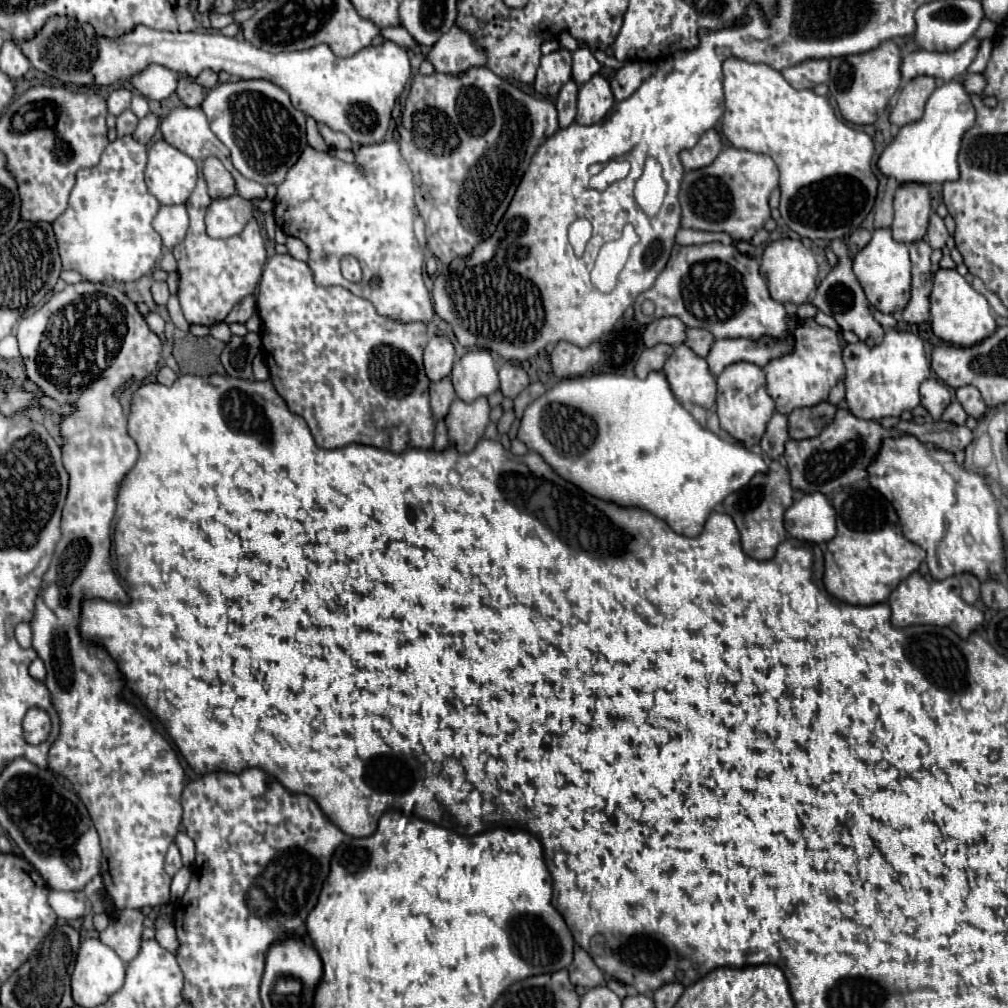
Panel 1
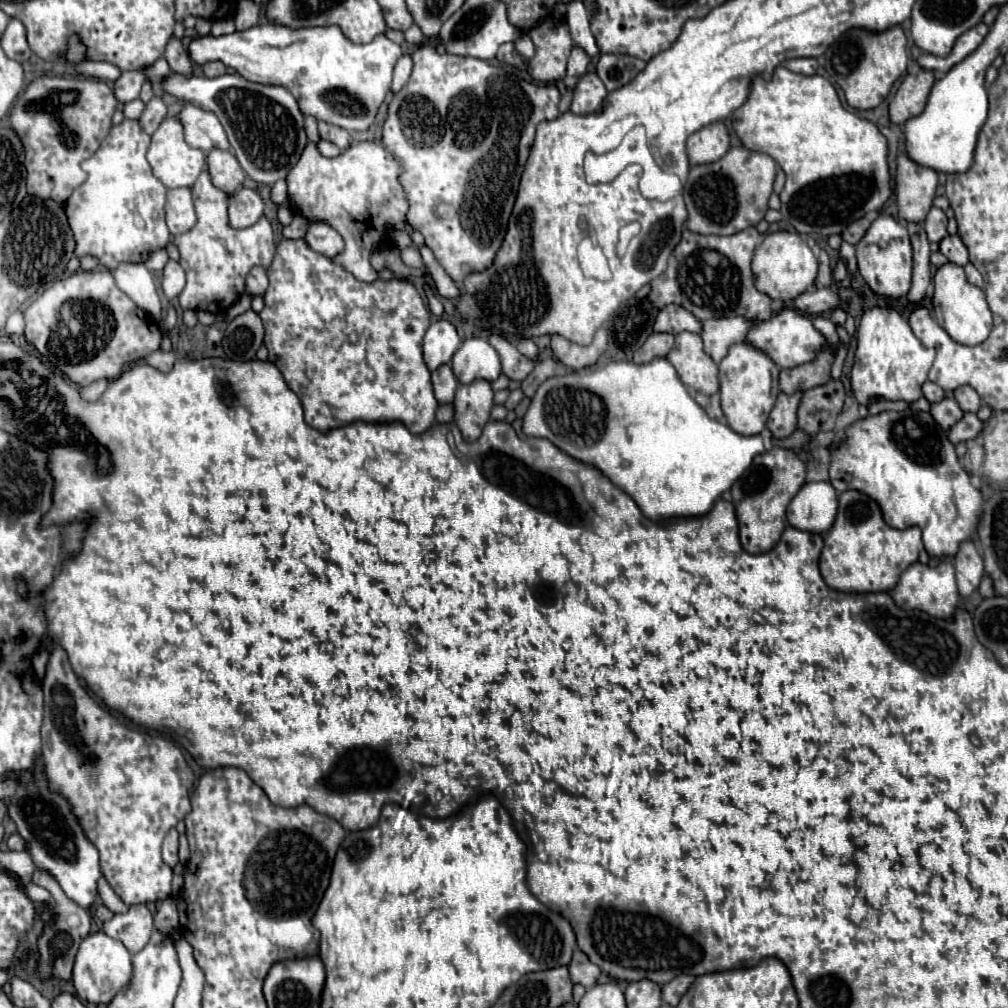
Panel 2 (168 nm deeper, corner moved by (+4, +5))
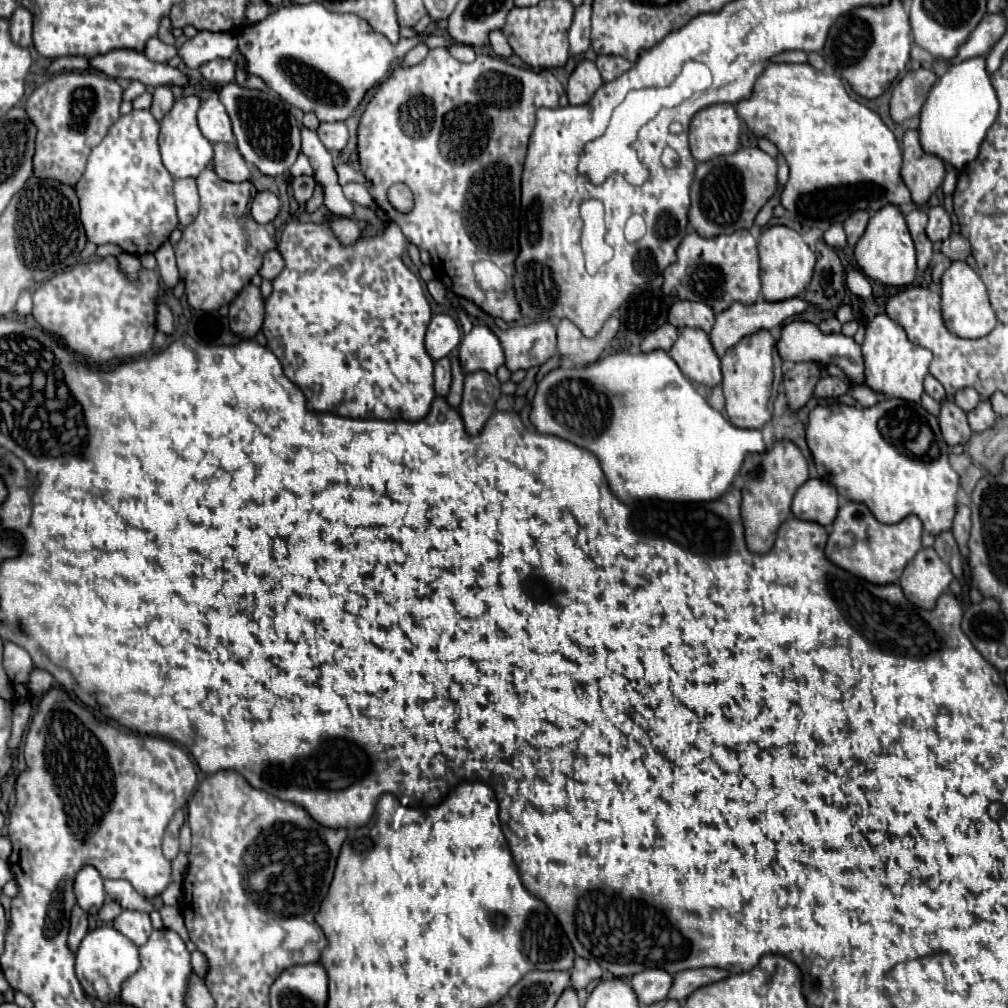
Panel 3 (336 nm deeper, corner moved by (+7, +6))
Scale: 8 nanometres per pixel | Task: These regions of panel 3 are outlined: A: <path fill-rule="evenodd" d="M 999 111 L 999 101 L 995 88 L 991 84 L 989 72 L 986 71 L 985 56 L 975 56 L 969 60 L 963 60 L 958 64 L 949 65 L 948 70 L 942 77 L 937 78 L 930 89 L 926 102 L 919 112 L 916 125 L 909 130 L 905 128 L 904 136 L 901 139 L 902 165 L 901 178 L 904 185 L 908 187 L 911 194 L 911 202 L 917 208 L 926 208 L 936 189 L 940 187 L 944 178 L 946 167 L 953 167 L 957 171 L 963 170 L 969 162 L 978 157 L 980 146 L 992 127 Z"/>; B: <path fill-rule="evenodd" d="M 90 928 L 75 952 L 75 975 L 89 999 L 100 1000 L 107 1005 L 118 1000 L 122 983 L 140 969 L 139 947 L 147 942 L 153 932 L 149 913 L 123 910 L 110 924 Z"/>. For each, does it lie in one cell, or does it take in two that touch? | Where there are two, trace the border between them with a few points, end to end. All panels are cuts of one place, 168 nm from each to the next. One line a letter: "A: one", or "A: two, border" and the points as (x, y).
A: two, border (915, 126), (918, 133), (918, 141), (922, 148), (926, 152), (938, 156), (946, 166)
B: two, border (109, 924), (124, 935), (138, 947)

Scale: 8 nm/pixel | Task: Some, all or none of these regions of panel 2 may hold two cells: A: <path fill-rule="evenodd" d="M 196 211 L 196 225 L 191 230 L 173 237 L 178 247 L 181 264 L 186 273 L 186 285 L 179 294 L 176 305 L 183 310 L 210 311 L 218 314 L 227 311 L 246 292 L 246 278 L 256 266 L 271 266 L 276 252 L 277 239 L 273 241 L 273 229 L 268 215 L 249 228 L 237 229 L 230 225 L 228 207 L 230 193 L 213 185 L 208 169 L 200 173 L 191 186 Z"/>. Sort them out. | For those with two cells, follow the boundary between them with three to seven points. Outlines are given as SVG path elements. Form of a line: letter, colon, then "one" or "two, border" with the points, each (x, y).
A: one

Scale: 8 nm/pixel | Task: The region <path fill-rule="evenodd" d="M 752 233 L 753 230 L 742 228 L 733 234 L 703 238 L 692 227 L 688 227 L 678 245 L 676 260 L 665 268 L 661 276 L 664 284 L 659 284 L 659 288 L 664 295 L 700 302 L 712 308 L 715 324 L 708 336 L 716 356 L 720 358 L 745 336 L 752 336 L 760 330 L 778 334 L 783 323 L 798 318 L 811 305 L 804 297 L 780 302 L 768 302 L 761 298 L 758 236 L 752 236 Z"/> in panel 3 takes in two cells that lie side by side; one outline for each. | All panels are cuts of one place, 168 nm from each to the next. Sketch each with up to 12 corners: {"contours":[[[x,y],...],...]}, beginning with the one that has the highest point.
{"contours":[[[688,227],[659,288],[715,314],[761,298],[758,236]],[[804,297],[735,302],[708,333],[722,357],[745,336],[778,334],[810,306]]]}

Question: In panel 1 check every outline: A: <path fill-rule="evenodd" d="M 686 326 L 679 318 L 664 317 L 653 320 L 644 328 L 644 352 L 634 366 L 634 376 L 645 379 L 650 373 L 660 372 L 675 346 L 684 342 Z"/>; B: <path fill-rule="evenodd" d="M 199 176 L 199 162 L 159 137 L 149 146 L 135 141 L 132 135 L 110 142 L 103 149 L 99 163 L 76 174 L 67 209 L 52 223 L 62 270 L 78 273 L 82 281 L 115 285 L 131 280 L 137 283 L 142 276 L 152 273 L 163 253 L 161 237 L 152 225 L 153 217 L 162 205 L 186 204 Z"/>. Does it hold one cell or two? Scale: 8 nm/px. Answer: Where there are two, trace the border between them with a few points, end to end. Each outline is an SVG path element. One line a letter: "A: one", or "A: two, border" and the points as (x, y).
A: two, border (673, 347), (667, 343), (659, 343), (644, 349)
B: two, border (148, 146), (143, 171), (144, 183), (147, 190), (162, 204)

